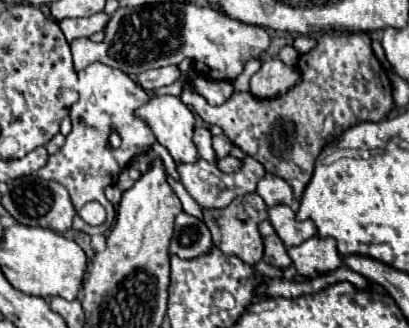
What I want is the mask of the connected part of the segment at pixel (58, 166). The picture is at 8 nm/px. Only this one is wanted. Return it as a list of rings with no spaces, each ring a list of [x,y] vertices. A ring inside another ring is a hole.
[[[93,62],[79,72],[79,102],[73,104],[69,110],[73,128],[65,138],[65,144],[61,146],[61,150],[49,156],[47,164],[39,170],[41,178],[57,180],[69,190],[75,210],[81,210],[81,206],[91,200],[103,204],[103,208],[107,210],[107,220],[101,226],[89,226],[79,216],[75,216],[73,230],[81,230],[87,234],[103,234],[113,226],[115,208],[105,198],[103,188],[109,184],[115,184],[121,170],[127,168],[131,158],[145,152],[155,142],[155,134],[151,132],[149,124],[139,116],[135,116],[135,110],[147,104],[147,100],[151,100],[151,96],[121,70],[109,68],[101,62]],[[111,126],[115,126],[121,136],[121,146],[117,150],[111,150],[105,146]]]

